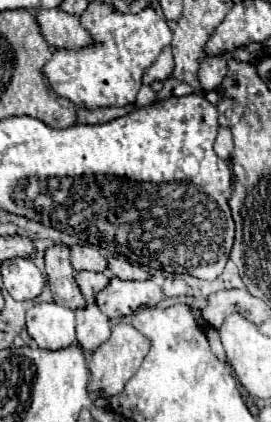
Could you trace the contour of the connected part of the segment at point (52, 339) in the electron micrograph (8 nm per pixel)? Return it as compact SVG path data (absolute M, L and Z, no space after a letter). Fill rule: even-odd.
M50 302L36 304L26 314L26 330L42 350L62 350L76 342L74 312Z

